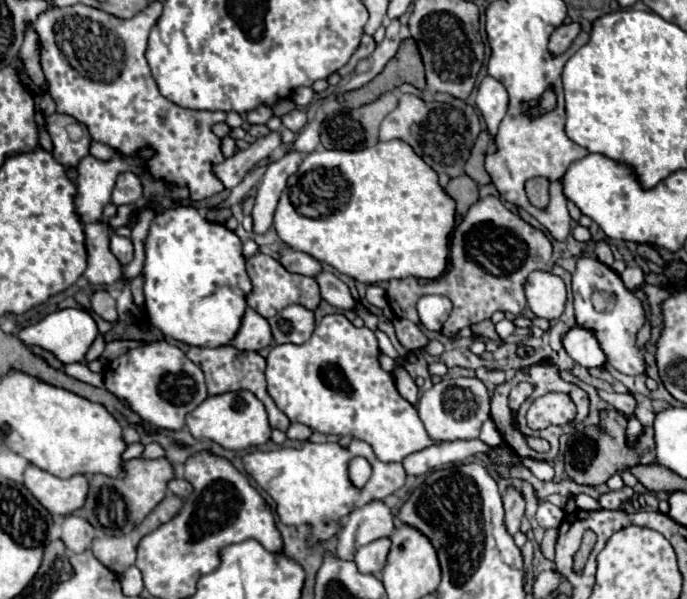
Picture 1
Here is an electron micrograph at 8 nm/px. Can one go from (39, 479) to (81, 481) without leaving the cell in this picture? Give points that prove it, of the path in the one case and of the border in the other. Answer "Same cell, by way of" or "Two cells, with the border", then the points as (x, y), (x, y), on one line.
Same cell, by way of (53, 482)

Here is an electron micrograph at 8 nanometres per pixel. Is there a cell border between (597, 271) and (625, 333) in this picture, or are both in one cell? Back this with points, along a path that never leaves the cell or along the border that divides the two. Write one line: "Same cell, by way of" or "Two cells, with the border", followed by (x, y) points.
Same cell, by way of (611, 276), (622, 300), (622, 334)

